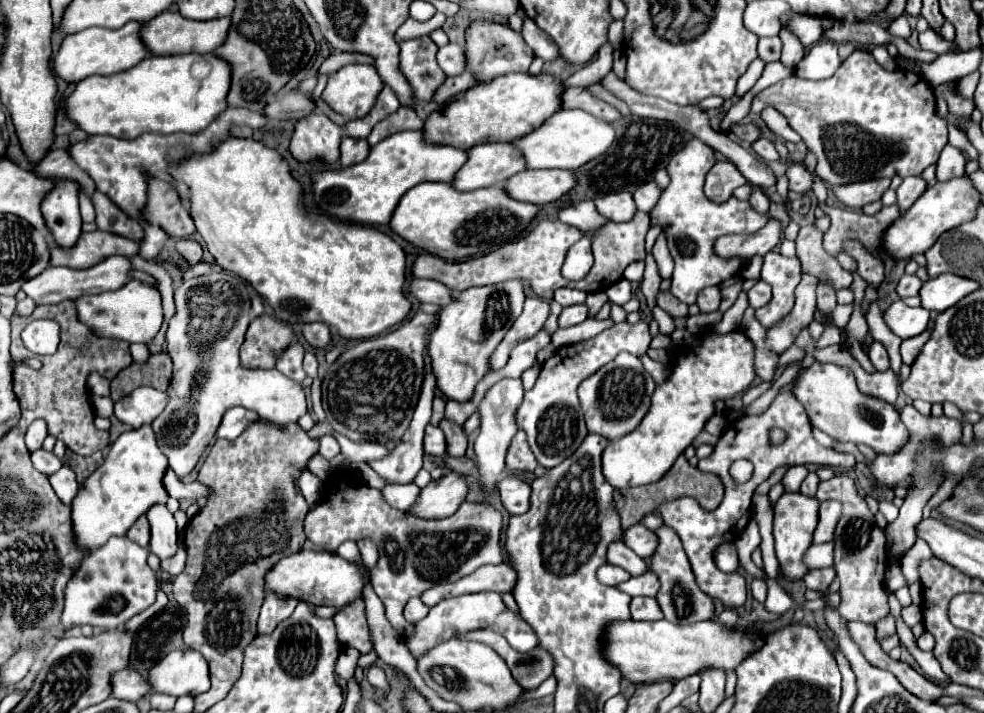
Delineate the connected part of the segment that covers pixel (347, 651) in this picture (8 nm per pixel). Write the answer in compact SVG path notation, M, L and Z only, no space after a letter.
M348 647L341 651L337 665L335 665L335 673L343 679L351 679L351 675L355 673L357 662L361 656L360 652L352 647Z

